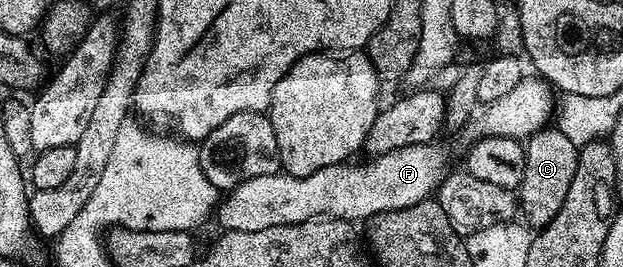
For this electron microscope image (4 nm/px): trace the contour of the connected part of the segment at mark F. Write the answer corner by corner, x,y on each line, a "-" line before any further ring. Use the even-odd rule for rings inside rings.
439,142
405,146
401,150
393,150
380,156
371,156
368,161
368,164
344,162
333,166
325,166
308,176
276,174
262,176
261,178
249,178
230,189
220,199
217,205
220,229
229,232
269,230
269,226
289,226
290,224
300,224
306,220
318,220
320,218
363,222
382,212
401,210
428,199
443,183
443,177
449,171
447,156
443,153
443,148
439,145

